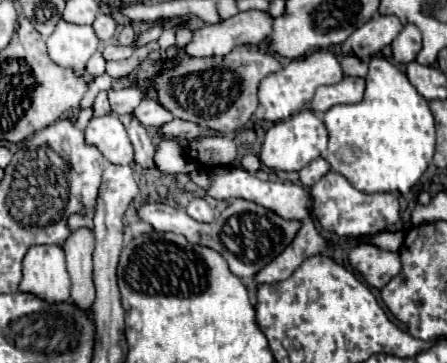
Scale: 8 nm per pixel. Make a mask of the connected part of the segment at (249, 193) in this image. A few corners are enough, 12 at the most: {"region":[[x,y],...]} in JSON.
{"region":[[244,168],[210,174],[206,194],[244,198],[284,220],[310,214],[310,194],[292,182],[262,182]]}

